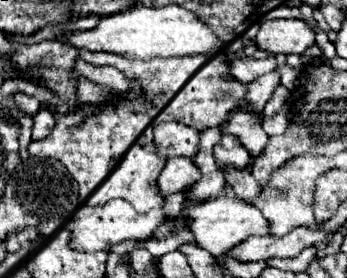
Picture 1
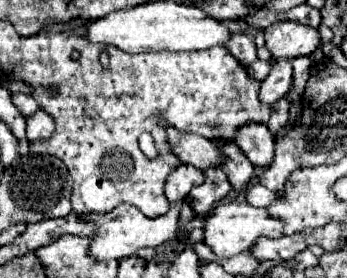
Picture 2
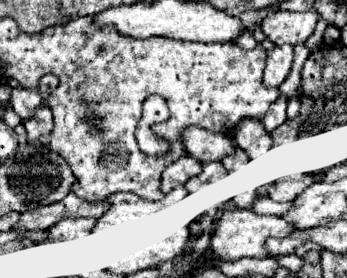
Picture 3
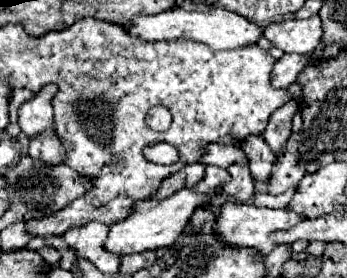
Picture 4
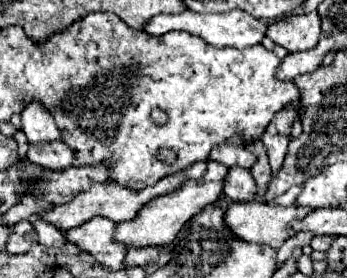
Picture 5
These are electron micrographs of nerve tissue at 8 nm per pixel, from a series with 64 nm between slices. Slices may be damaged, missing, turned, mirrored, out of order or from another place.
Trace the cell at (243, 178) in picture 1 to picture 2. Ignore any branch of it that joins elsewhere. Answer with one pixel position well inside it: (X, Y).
(255, 194)

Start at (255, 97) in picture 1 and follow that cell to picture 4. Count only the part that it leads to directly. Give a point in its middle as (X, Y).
(286, 71)

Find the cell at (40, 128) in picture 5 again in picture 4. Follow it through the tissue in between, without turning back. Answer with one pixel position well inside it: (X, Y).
(36, 115)

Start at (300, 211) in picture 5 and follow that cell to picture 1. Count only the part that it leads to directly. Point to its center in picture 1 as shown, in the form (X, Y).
(222, 222)

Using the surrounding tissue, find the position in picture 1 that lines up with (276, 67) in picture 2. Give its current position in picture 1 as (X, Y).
(271, 61)

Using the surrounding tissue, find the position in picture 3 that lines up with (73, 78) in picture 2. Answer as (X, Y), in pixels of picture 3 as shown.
(70, 71)

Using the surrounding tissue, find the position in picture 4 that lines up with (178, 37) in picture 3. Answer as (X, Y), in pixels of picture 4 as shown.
(181, 44)

